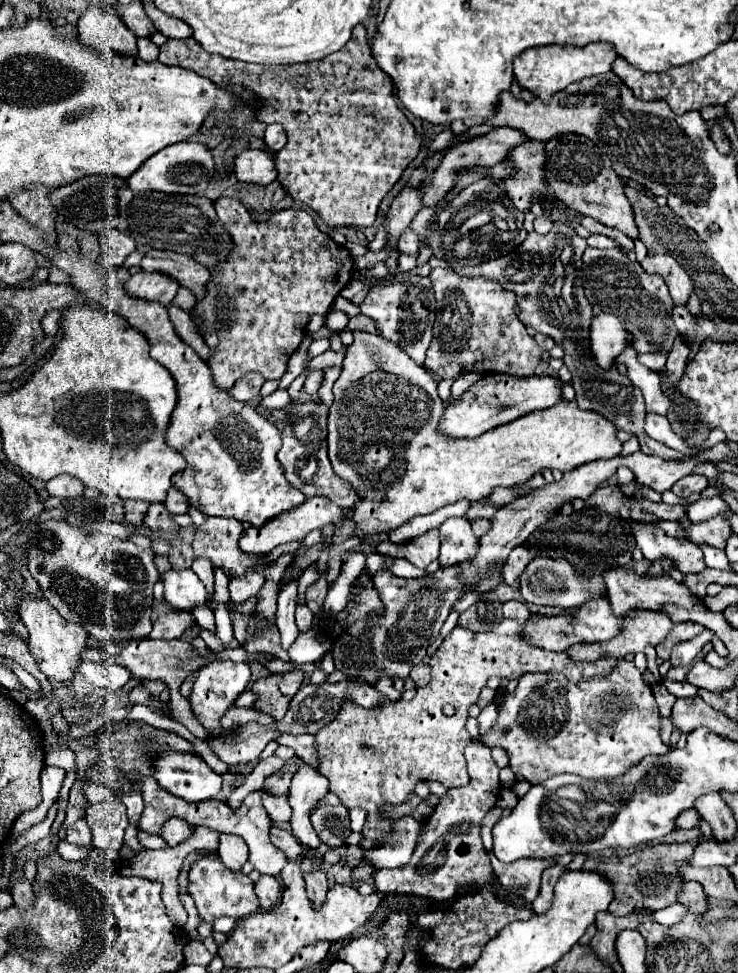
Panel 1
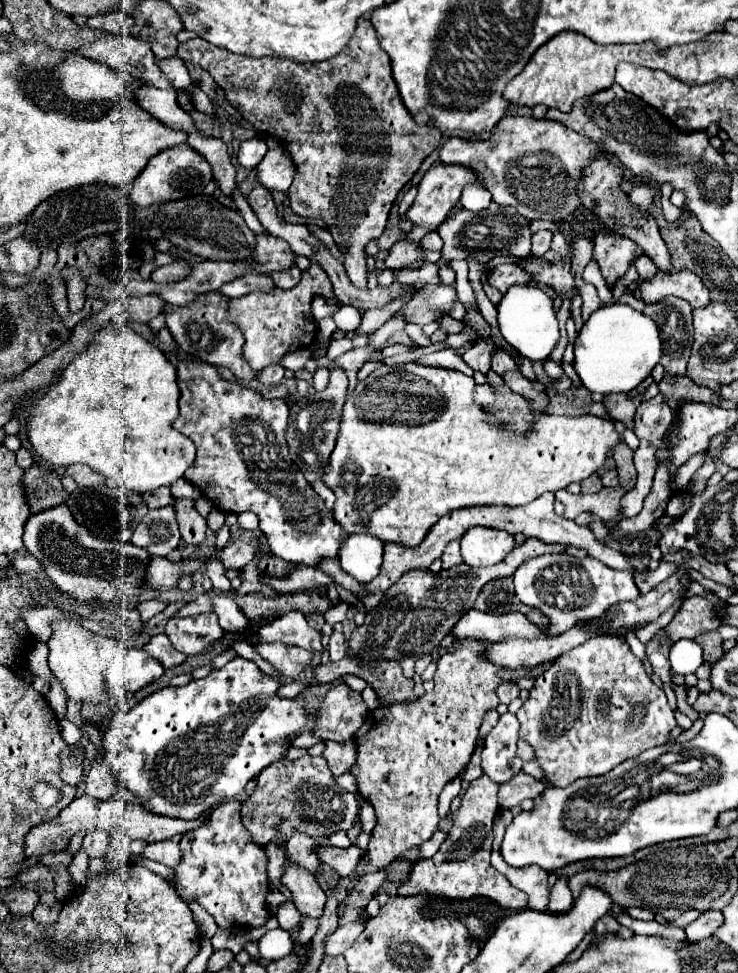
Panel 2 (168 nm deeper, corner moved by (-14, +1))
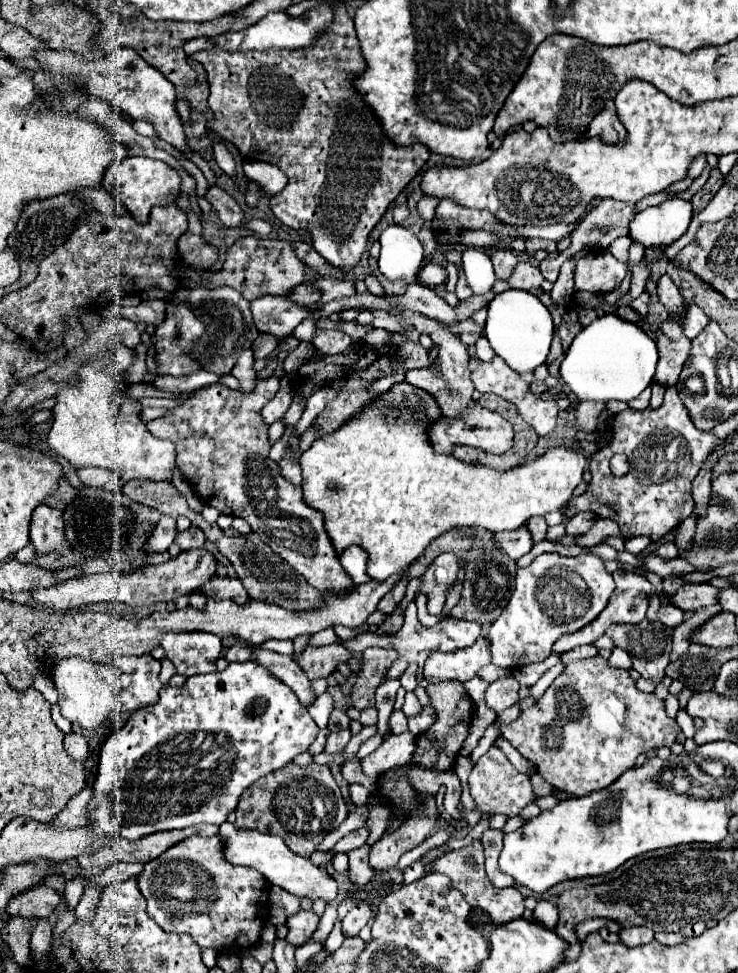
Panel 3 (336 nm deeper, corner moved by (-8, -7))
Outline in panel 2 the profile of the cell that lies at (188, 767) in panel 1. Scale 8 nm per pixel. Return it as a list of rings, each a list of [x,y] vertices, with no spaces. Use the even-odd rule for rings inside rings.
[[[234,658],[224,668],[186,686],[166,686],[144,698],[132,710],[118,714],[104,734],[104,758],[112,774],[130,790],[148,812],[196,820],[224,800],[236,798],[248,780],[256,778],[266,766],[286,758],[288,748],[308,724],[308,712],[300,698],[280,698],[278,678],[266,676],[254,662]]]

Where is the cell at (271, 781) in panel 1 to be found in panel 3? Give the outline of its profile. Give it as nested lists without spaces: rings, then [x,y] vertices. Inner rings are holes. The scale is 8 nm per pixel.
[[[290,762],[284,768],[262,776],[244,790],[236,806],[234,826],[280,836],[290,850],[310,856],[322,838],[336,830],[346,820],[346,816],[348,808],[328,766],[316,762],[308,766],[296,766]]]

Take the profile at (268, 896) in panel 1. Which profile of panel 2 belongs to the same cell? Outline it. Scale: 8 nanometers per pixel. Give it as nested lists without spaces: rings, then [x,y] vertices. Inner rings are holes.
[[[292,902],[282,904],[278,914],[276,914],[276,918],[280,922],[280,928],[286,930],[286,932],[294,932],[300,926],[300,922],[302,922],[302,914],[296,910],[296,906]]]

